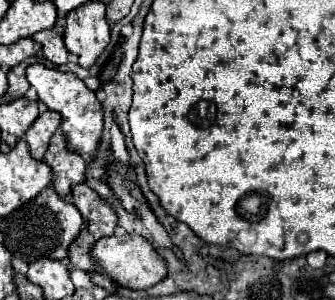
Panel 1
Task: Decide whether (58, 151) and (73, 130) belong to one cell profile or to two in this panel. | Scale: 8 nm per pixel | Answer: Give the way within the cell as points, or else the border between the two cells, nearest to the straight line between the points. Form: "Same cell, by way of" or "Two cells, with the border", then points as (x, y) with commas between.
Two cells, with the border (60, 129), (62, 130), (64, 137), (66, 137), (66, 139), (68, 140), (68, 149), (72, 153), (81, 155), (88, 163)

